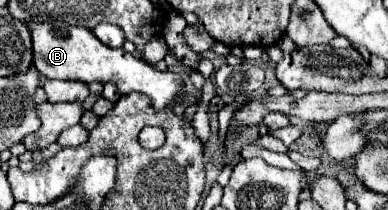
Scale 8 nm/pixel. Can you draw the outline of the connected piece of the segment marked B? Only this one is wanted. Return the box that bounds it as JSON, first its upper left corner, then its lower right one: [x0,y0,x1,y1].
[27,21,185,109]

